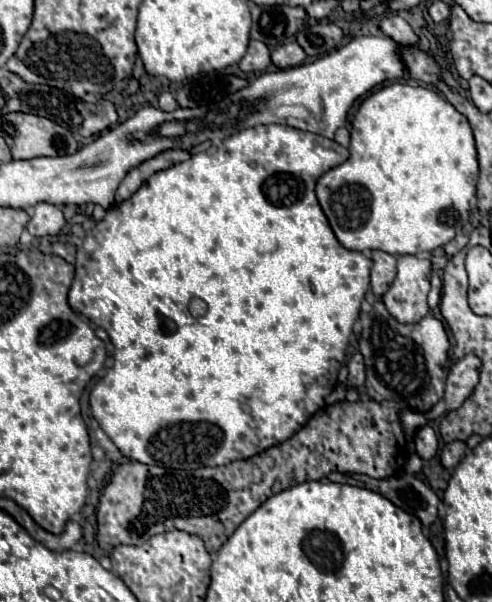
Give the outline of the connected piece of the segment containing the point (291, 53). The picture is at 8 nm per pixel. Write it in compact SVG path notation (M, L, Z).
M285 43L271 53L271 61L277 69L289 69L305 63L305 51L297 43Z

